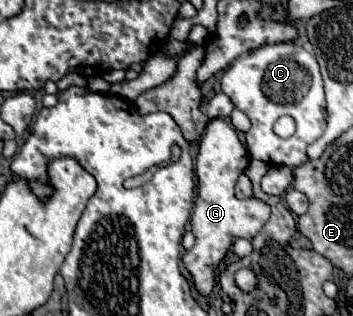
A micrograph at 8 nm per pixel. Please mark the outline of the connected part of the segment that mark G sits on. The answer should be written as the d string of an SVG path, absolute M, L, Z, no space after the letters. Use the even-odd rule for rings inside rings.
M221 118L211 120L205 128L205 136L201 138L199 156L195 162L195 174L199 180L197 200L191 214L191 232L195 234L195 246L187 250L183 256L183 264L191 274L195 290L201 296L209 296L213 292L215 268L225 258L233 240L253 238L269 220L271 208L263 200L255 196L239 200L233 192L237 176L247 168L247 164L249 164L249 154L239 142L237 130Z

